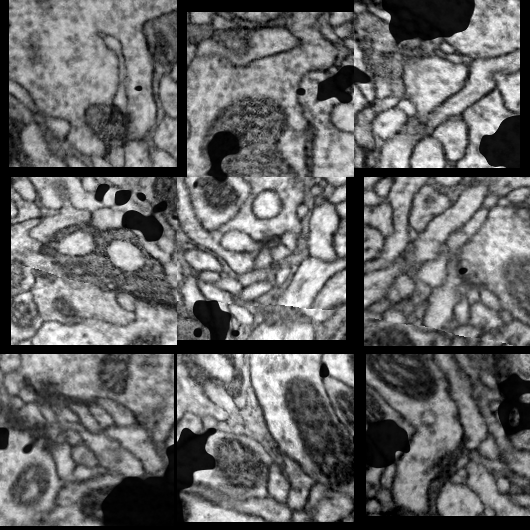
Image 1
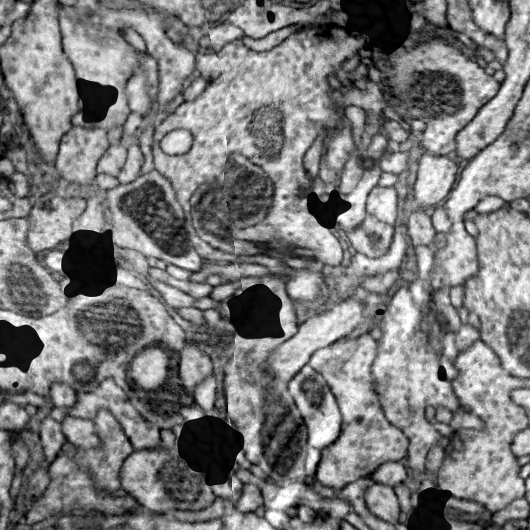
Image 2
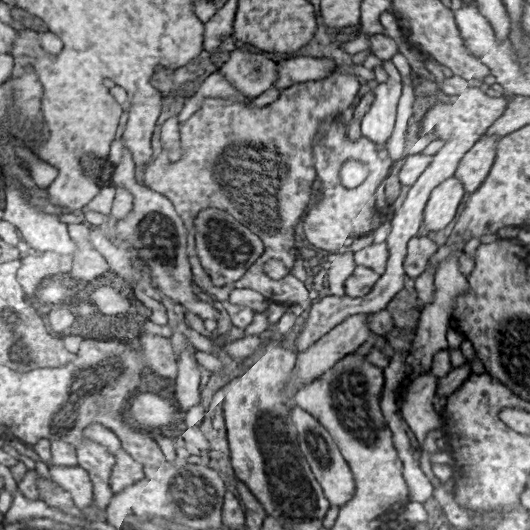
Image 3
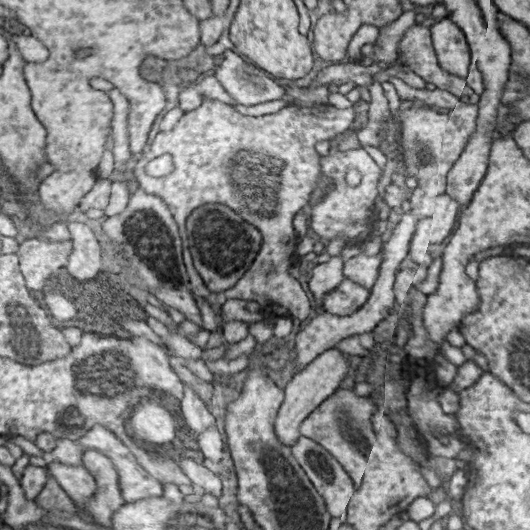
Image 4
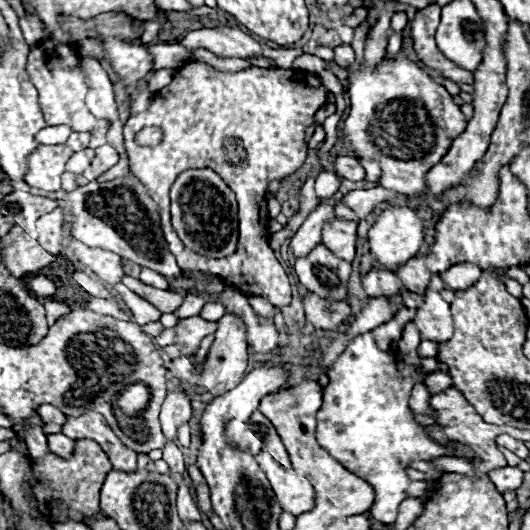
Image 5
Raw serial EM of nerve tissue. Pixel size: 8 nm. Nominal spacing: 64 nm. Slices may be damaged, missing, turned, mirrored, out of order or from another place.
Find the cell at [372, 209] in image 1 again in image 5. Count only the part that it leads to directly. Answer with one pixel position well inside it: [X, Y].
[338, 235]

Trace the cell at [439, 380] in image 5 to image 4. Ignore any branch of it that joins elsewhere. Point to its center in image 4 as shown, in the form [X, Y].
[468, 374]

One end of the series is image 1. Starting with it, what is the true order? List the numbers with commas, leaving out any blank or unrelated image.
1, 3, 4, 2, 5

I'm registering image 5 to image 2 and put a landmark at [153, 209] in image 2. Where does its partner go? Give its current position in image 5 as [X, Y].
[131, 205]

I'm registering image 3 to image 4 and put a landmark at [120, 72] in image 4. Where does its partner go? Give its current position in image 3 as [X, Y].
[128, 73]

